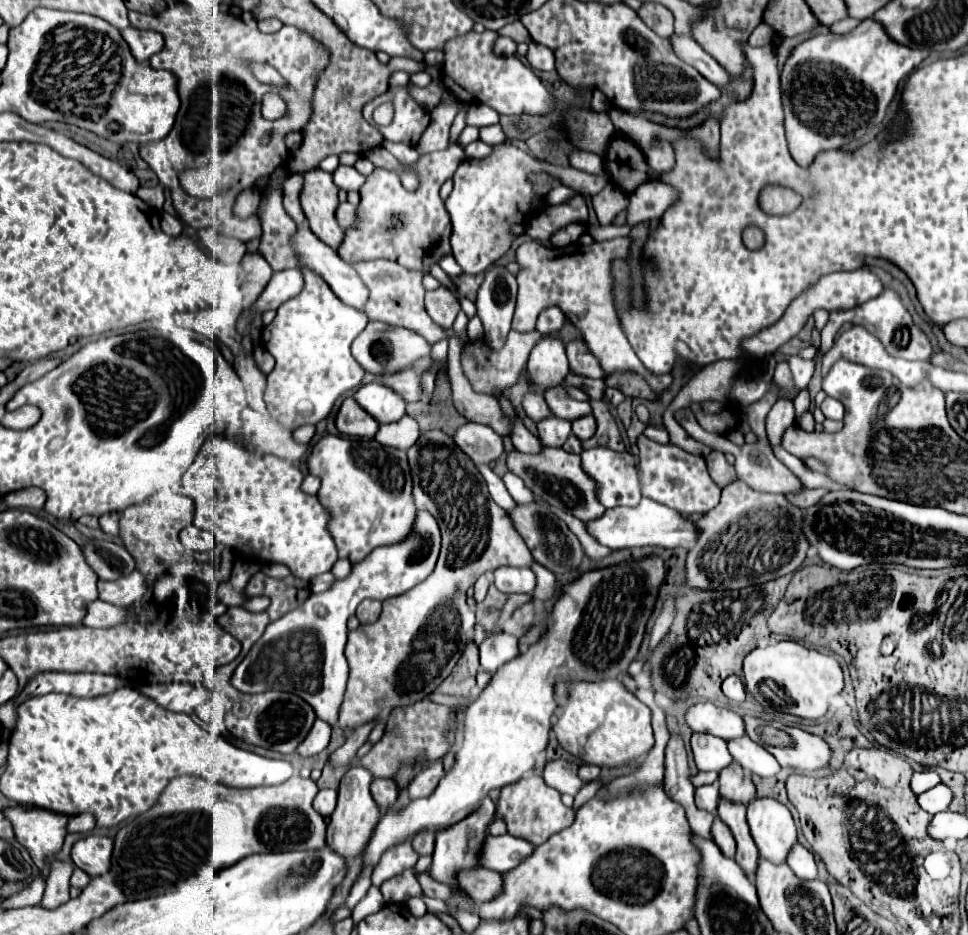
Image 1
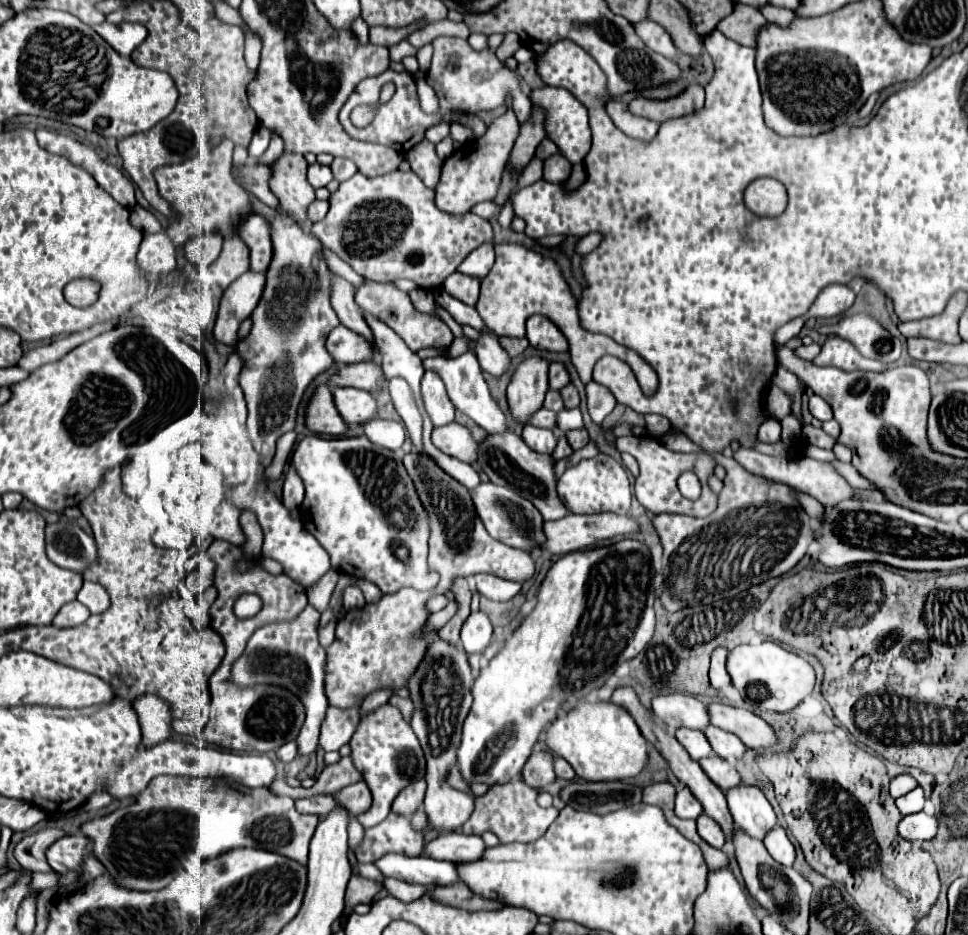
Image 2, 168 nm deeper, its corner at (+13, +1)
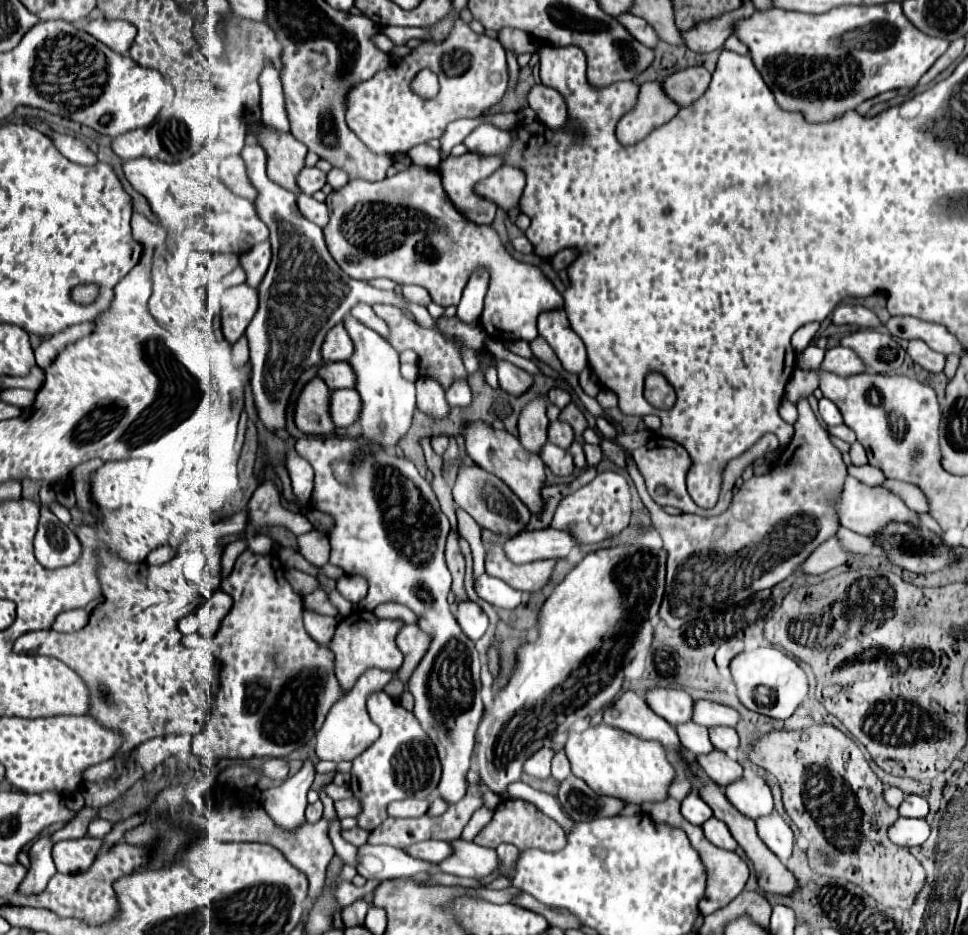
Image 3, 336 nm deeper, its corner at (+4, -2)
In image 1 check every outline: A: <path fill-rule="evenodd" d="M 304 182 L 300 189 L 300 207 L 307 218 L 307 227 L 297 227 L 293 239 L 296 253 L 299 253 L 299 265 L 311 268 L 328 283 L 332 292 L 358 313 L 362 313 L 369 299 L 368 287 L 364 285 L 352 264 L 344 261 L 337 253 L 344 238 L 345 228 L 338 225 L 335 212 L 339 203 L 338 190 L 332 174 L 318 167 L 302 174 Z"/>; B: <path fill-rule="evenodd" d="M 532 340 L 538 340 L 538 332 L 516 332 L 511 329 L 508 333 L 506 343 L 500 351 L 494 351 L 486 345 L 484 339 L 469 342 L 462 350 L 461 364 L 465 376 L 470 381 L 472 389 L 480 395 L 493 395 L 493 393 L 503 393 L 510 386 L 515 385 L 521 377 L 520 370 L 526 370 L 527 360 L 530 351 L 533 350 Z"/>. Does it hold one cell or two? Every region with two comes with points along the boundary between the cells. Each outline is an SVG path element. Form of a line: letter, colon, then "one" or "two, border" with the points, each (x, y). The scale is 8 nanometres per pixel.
A: two, border (308, 226), (317, 237), (336, 251)
B: one

